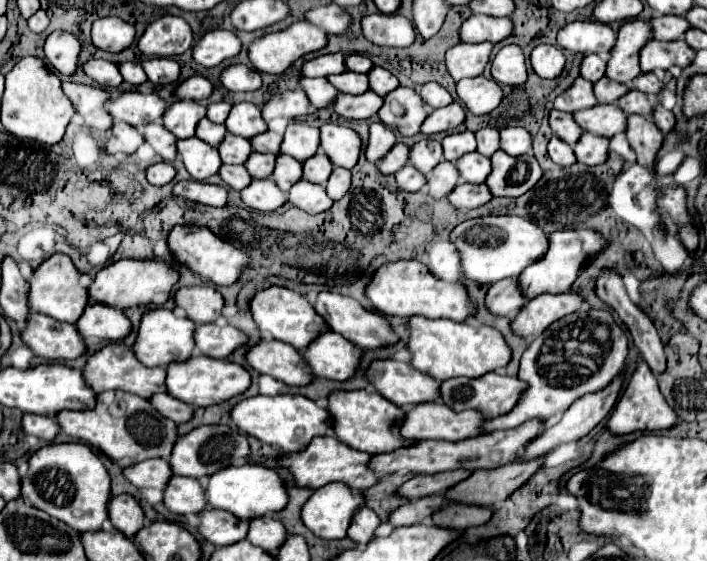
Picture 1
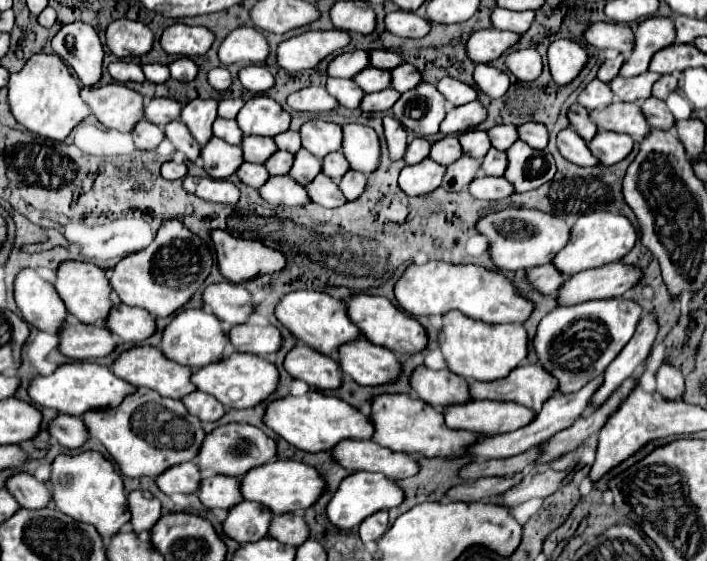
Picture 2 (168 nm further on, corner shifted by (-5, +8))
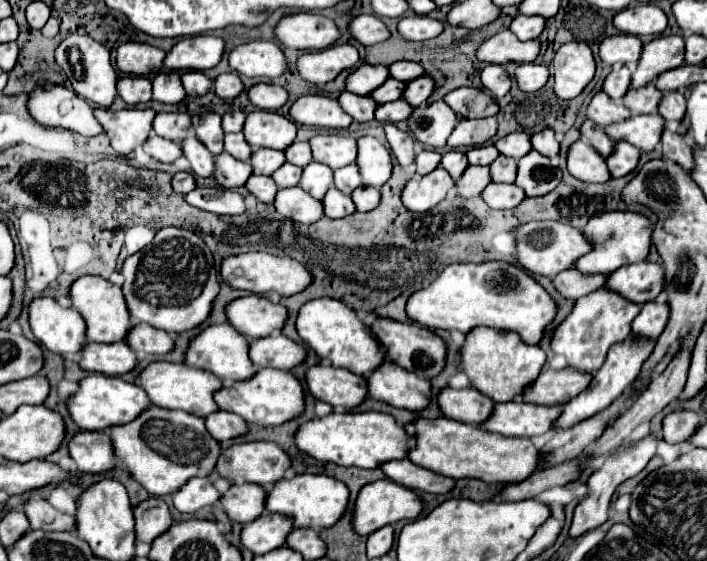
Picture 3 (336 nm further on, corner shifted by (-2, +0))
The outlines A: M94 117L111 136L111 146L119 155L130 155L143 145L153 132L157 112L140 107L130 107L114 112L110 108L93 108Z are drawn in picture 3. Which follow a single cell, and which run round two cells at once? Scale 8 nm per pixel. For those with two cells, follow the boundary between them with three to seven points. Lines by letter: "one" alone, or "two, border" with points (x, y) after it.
A: one

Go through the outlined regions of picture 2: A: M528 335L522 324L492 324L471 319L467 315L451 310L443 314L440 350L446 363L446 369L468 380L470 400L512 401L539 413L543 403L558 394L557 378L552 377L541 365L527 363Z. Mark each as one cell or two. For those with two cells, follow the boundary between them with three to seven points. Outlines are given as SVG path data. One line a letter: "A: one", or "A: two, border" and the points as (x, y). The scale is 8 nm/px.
A: two, border (525, 362), (520, 363), (505, 376), (492, 381), (468, 380)

